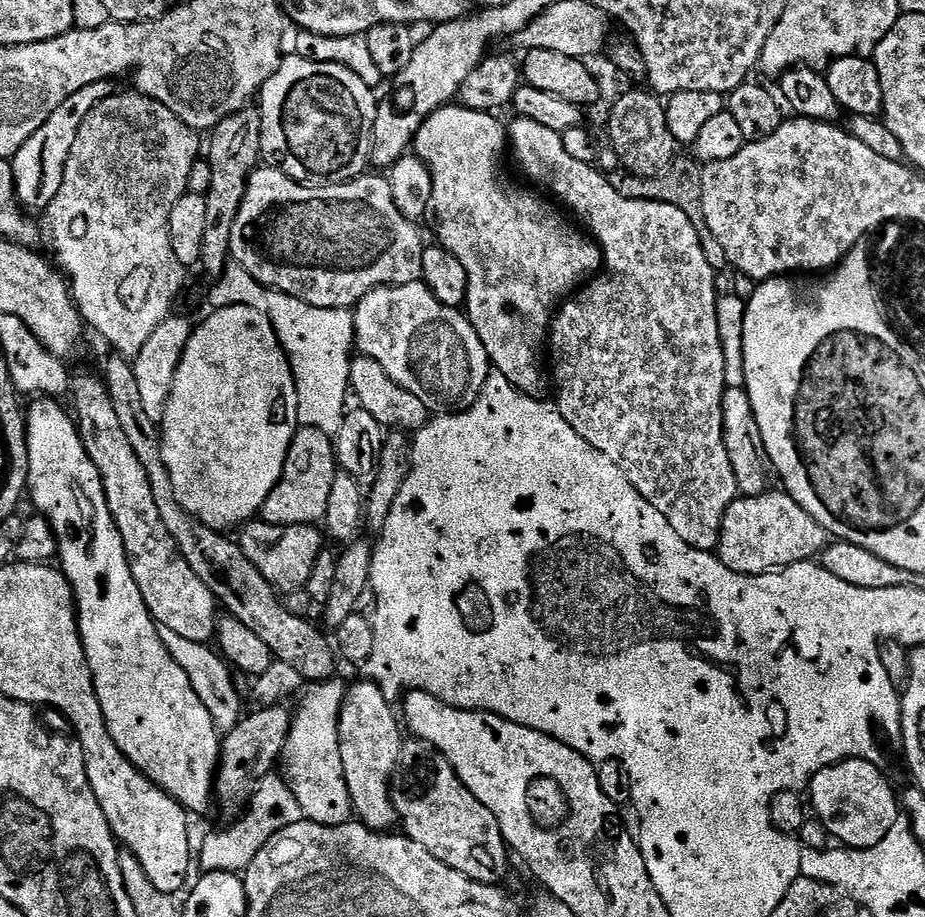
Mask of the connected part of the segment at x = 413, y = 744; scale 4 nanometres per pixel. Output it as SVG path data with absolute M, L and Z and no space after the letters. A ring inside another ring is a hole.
M408 738L401 743L400 757L396 763L396 773L391 778L392 801L396 807L403 835L408 836L418 846L426 846L438 862L446 862L454 870L466 874L466 878L474 878L483 884L499 885L500 879L508 872L508 856L510 849L504 843L504 835L490 810L470 794L470 790L456 777L454 766L430 742Z

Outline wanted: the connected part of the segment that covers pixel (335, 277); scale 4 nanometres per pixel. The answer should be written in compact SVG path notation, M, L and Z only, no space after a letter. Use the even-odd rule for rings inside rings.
M275 166L257 167L248 178L244 200L234 219L231 259L244 267L265 289L276 289L305 300L310 306L324 308L352 310L374 288L420 280L417 225L412 222L402 224L399 208L392 200L389 181L372 175L339 182L316 182L311 188L292 180L296 178Z

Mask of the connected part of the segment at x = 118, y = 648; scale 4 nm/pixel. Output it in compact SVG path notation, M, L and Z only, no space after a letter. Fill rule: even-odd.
M40 398L37 400L40 401L32 409L29 407L26 412L30 454L28 482L30 500L32 498L32 504L36 507L33 509L39 515L46 517L56 535L58 567L63 572L65 578L68 579L68 583L72 585L72 595L76 597L76 611L80 622L80 637L84 643L84 653L92 671L94 690L98 694L98 702L102 706L102 714L108 726L108 733L114 738L116 745L126 754L131 764L140 769L144 775L150 777L164 792L169 792L178 803L188 809L189 813L196 814L196 812L204 812L208 808L208 803L213 803L214 800L214 785L222 747L221 733L216 730L216 723L210 714L210 710L206 710L206 706L202 706L202 698L198 698L198 694L194 690L194 686L190 682L186 670L182 670L180 663L172 657L170 650L165 646L160 625L152 619L152 612L148 609L148 603L144 600L144 591L138 586L136 577L132 575L132 563L128 560L128 550L122 542L122 534L118 530L116 521L112 519L112 511L108 505L108 495L104 493L104 478L100 474L100 467L96 465L96 461L89 455L88 447L84 444L83 437L80 436L80 429L77 421L74 419L73 413L69 409L67 412L60 405L61 401L59 399Z

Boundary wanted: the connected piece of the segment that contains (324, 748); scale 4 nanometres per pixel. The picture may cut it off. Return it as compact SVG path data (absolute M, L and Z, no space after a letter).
M312 682L307 687L300 700L300 709L295 709L292 718L292 729L288 732L288 741L282 753L282 772L302 806L304 819L326 826L347 824L353 819L354 809L342 768L340 737L336 734L328 736L324 729L324 708L320 705L321 685Z

